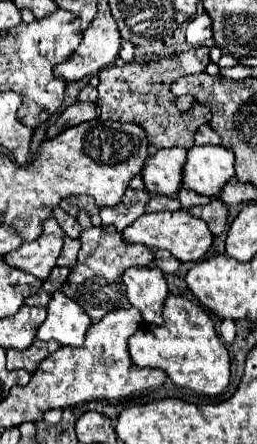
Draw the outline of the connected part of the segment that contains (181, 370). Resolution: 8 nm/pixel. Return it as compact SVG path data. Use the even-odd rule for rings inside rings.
M168 295L166 303L164 303L164 325L156 327L156 325L146 325L142 323L138 327L138 331L130 337L128 341L128 351L132 361L138 367L156 367L162 369L172 383L176 383L178 387L186 387L192 389L200 395L220 395L224 391L224 387L230 381L230 357L226 347L222 345L222 341L216 335L214 323L208 317L206 311L202 311L196 303L192 303L186 297L176 297L176 295Z

